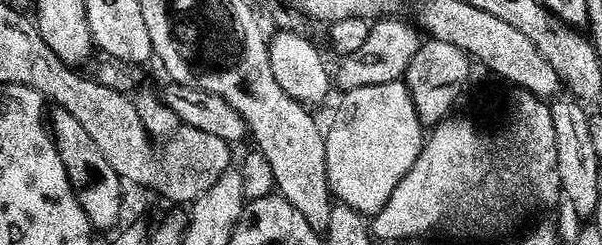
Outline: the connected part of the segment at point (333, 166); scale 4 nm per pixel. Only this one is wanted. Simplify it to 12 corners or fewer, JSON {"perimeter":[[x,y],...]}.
{"perimeter":[[404,82],[340,98],[329,192],[376,215],[423,148]]}

